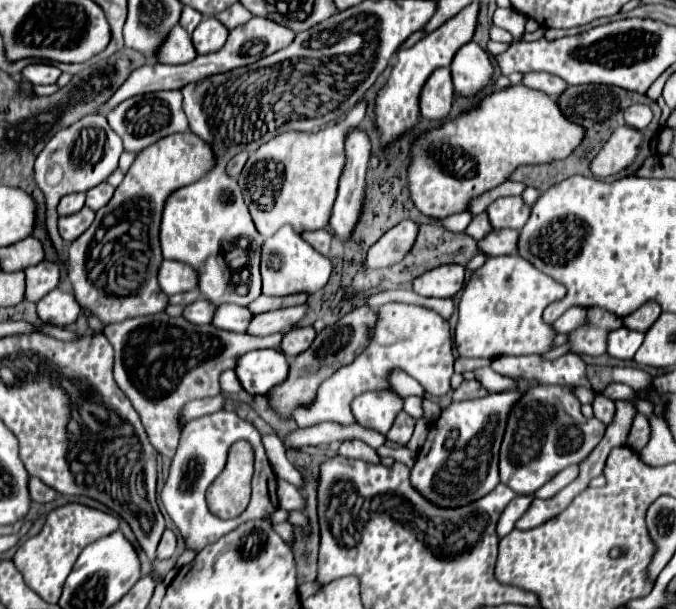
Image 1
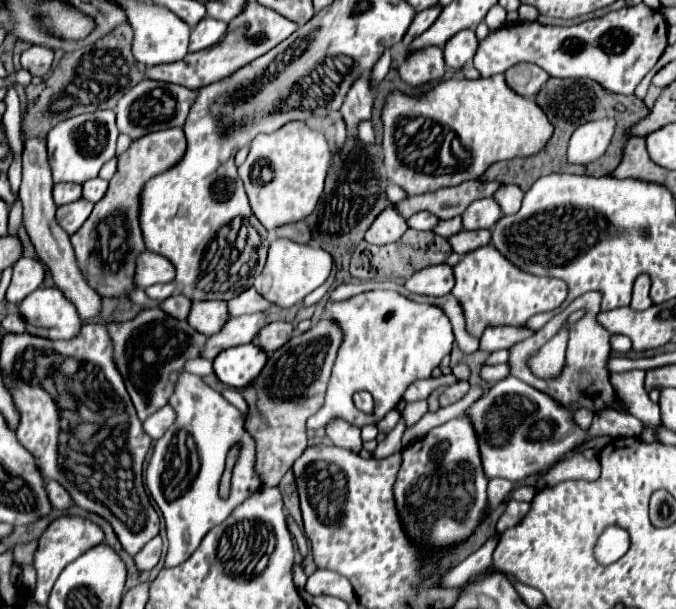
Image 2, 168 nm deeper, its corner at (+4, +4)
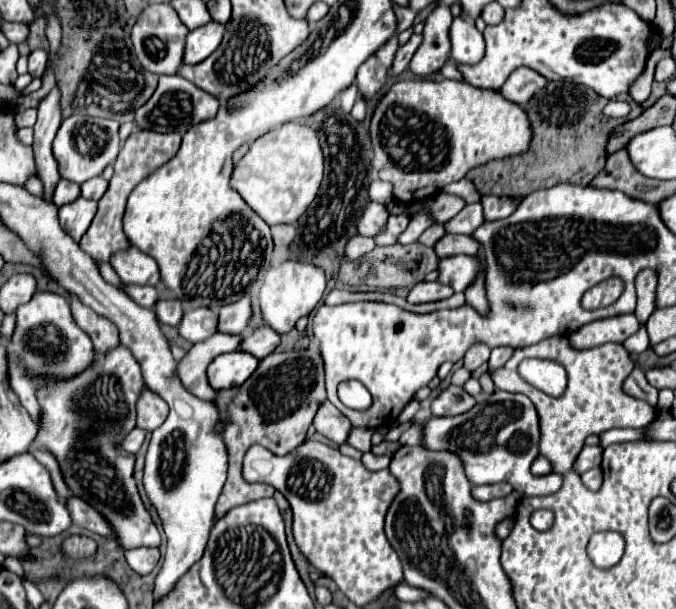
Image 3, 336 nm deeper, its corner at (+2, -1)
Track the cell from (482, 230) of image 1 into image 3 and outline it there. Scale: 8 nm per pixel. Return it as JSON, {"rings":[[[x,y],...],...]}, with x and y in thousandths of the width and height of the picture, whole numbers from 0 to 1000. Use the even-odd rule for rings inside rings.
{"rings":[[[642,368],[642,371],[636,371],[636,374],[618,391],[618,397],[627,401],[627,404],[642,404],[657,384],[660,384],[657,371],[654,371],[654,368]]]}

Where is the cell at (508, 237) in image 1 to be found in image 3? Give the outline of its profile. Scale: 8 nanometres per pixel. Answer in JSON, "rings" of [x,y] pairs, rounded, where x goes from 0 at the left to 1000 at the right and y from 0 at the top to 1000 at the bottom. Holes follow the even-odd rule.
{"rings":[[[660,384],[645,404],[645,417],[651,424],[675,420],[675,417],[707,417],[710,404],[701,388],[675,388],[675,384]]]}

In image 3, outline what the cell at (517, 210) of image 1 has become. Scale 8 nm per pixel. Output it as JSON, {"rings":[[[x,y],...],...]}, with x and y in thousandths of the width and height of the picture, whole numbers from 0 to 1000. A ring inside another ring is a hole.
{"rings":[[[689,335],[686,345],[680,351],[675,351],[666,365],[657,368],[663,384],[701,384],[701,378],[707,371],[713,371],[716,361],[716,348],[713,348],[713,335]]]}

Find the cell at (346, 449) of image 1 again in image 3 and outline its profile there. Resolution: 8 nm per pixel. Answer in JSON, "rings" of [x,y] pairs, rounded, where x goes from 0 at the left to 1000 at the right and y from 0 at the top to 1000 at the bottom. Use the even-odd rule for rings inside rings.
{"rings":[[[482,657],[467,686],[464,686],[464,703],[482,716],[485,722],[491,722],[494,729],[506,732],[515,726],[515,716],[521,709],[521,700],[518,700],[518,690],[497,670],[497,667],[488,667],[488,660]]]}

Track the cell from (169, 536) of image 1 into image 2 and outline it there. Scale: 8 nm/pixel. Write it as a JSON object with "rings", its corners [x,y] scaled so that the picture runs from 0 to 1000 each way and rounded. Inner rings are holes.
{"rings":[[[228,882],[222,892],[216,892],[201,911],[198,911],[198,924],[207,938],[222,938],[234,918],[237,918],[237,908],[240,908],[240,885],[237,882]]]}

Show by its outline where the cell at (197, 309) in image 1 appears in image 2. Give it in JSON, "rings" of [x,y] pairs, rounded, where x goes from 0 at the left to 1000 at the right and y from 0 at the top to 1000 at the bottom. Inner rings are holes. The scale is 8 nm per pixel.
{"rings":[[[257,481],[254,488],[249,488],[246,494],[237,498],[237,507],[243,507],[243,514],[249,514],[251,521],[260,521],[269,527],[269,524],[275,524],[281,501],[284,501],[284,494],[278,488],[272,488],[269,481]]]}

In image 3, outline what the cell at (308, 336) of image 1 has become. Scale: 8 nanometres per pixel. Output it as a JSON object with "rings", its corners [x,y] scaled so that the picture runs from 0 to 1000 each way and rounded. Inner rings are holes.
{"rings":[[[385,535],[370,552],[364,552],[358,558],[355,571],[361,578],[370,578],[373,585],[379,585],[382,591],[388,591],[399,578],[405,578],[411,565],[414,565],[414,548],[408,548],[405,542],[399,542],[399,535]]]}

